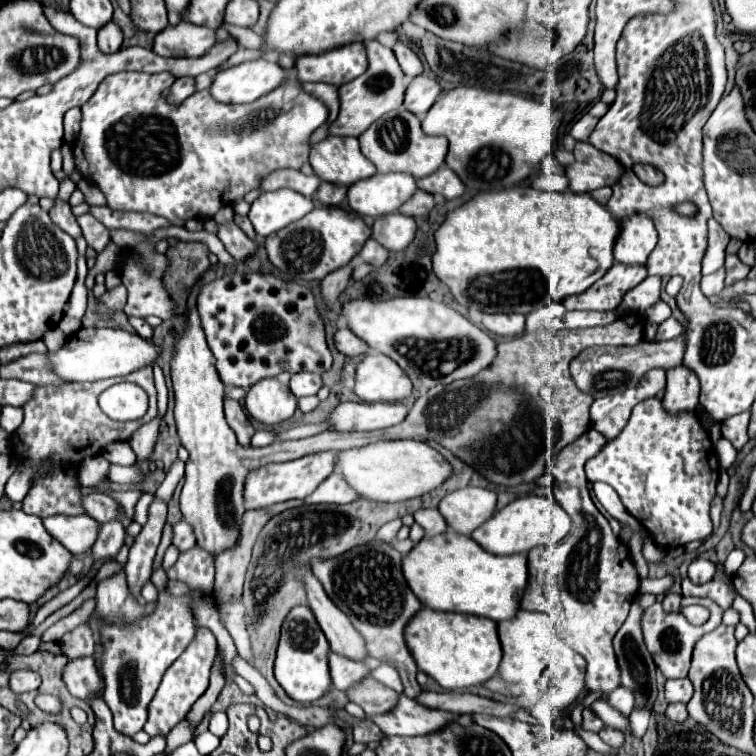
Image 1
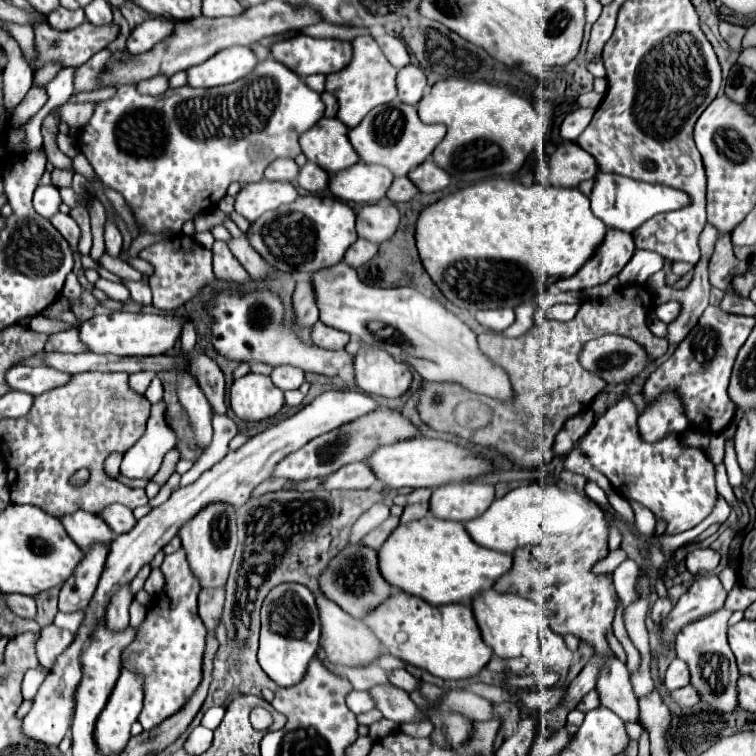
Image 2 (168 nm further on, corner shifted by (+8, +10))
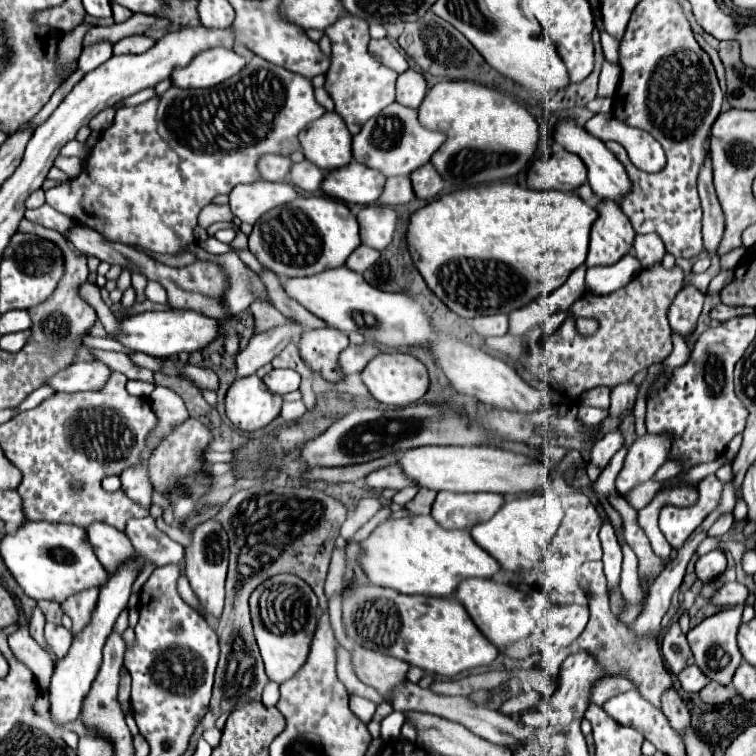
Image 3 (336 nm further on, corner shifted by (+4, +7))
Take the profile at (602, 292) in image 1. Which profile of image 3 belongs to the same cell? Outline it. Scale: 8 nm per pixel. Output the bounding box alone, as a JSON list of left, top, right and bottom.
[586,199,636,267]

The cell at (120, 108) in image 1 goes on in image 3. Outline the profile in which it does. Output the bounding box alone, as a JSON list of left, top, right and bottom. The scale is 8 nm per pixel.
[46,57,326,255]

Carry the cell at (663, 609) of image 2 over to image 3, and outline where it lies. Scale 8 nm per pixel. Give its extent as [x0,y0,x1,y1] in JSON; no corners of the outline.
[662,623,694,673]

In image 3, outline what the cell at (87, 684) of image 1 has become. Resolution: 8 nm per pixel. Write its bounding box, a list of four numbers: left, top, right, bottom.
[44,621,72,659]

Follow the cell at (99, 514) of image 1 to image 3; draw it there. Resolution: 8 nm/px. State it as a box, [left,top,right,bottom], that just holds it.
[124,516,184,567]

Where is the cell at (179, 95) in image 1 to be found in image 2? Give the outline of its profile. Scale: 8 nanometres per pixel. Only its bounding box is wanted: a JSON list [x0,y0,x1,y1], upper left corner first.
[138,74,170,94]

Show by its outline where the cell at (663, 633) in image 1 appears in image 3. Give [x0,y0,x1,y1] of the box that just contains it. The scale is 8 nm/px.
[712,581,748,607]

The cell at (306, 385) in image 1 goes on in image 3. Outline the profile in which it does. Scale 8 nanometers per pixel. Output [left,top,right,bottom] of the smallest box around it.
[262,369,300,395]

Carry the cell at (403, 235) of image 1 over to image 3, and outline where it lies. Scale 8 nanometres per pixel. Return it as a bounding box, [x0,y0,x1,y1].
[358,207,396,251]

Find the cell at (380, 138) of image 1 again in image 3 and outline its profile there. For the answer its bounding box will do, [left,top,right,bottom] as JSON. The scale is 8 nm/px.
[352,103,444,177]

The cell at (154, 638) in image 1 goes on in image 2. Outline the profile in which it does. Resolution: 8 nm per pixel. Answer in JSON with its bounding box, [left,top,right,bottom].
[94,664,144,754]

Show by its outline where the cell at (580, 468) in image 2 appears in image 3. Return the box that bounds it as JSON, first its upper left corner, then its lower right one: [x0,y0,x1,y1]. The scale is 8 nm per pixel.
[590,431,624,467]

